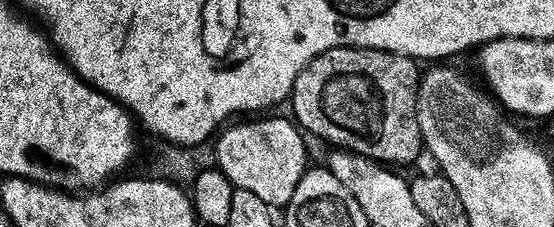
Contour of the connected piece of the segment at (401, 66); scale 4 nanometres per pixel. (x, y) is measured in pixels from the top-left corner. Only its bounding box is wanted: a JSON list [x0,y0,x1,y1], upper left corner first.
[290,47,422,165]

